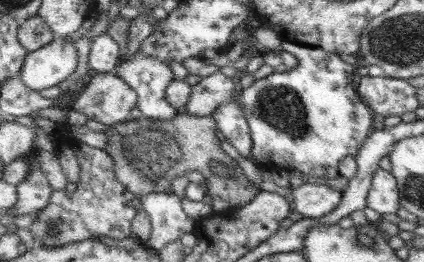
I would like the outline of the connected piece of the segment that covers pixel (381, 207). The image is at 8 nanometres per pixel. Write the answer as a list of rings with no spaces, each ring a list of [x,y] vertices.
[[[379,167],[373,174],[366,206],[381,214],[395,213],[401,208],[397,179],[391,172]]]

